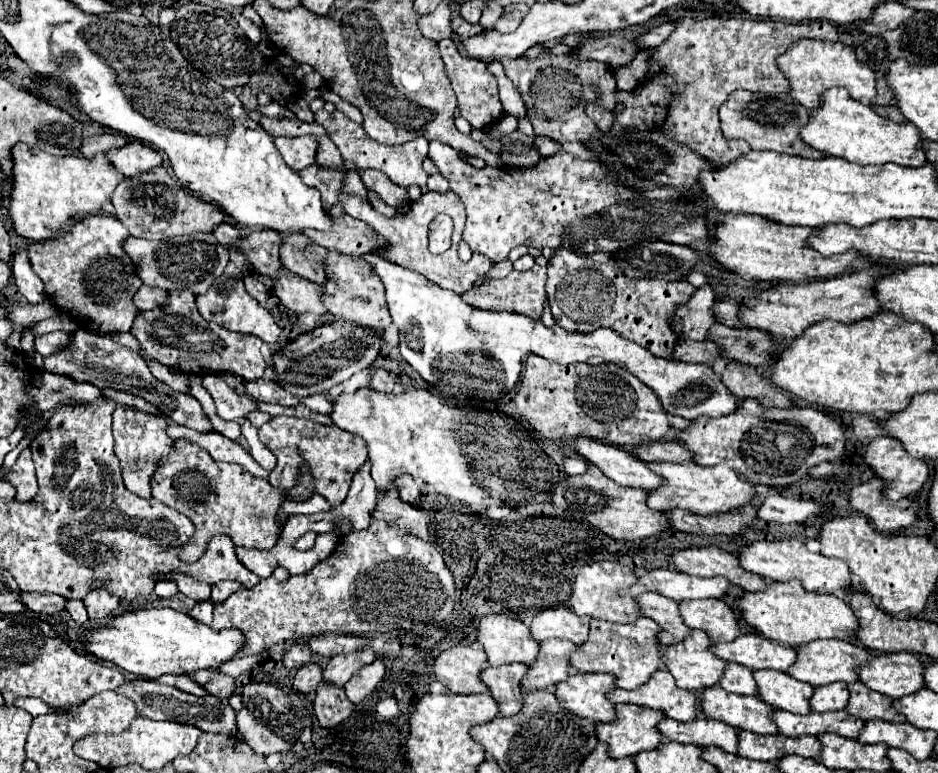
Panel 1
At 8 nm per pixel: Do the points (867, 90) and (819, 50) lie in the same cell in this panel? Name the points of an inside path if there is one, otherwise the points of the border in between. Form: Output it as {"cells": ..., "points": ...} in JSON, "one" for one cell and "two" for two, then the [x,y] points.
{"cells":"one","points":[[848,79]]}

